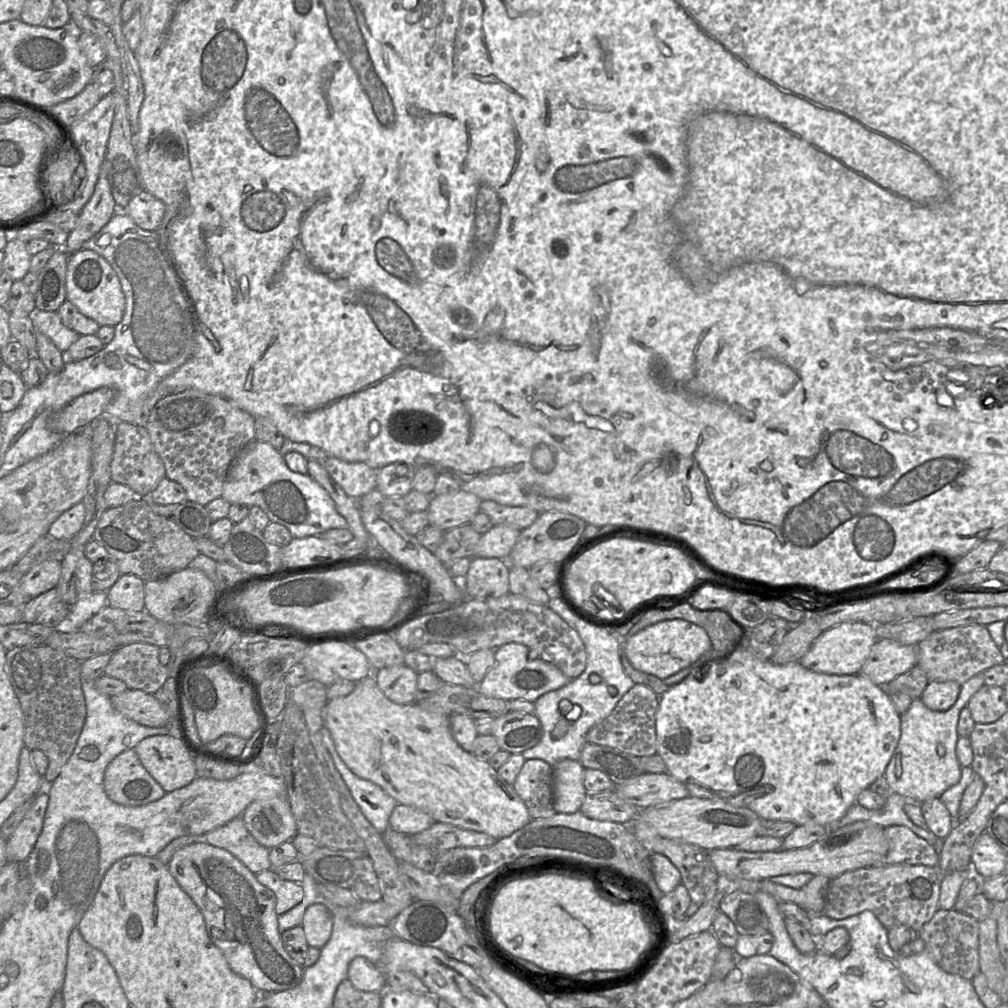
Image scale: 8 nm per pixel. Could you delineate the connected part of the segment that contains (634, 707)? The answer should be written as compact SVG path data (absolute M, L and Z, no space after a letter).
M635 684L618 702L612 713L587 732L587 743L608 746L636 757L657 754L656 713L659 697L651 688Z

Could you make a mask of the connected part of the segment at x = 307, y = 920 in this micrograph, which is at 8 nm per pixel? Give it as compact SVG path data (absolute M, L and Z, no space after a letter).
M313 904L306 909L301 926L309 947L321 949L331 937L333 917L325 905Z

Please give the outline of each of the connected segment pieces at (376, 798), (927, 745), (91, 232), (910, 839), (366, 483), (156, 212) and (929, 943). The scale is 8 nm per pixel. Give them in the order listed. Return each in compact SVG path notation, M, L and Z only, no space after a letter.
M323 726L321 733L323 743L328 749L336 769L362 814L378 832L384 833L389 828L389 818L398 804L397 801L377 784L355 775L338 755L328 728Z
M982 672L970 678L962 684L955 704L947 711L931 710L920 698L912 701L909 709L901 714L900 739L884 773L892 792L920 804L931 798L939 798L944 791L959 782L962 768L956 756L959 715L983 685Z
M105 160L105 167L100 167L99 178L93 195L80 212L78 223L69 233L66 243L62 249L69 255L81 250L83 244L97 234L110 221L112 216L115 214L115 205L116 202L113 198L107 178L107 162Z
M893 825L885 827L884 833L889 842L889 850L884 858L885 865L938 867L939 856L934 847L909 828Z
M323 455L323 465L330 477L354 500L376 489L378 470L363 462L346 462Z
M144 190L130 200L126 214L142 229L156 231L164 218L165 205L148 190Z
M954 908L951 910L939 909L932 919L916 933L925 942L925 948L929 950L940 968L972 981L980 972L979 923L973 917Z

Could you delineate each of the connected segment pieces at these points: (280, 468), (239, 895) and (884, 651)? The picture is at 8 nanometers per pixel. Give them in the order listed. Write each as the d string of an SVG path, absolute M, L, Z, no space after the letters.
M254 439L232 463L222 496L230 504L258 506L271 522L285 526L294 538L322 535L331 529L349 528L327 491L308 474L291 471L283 456L267 442Z
M198 841L177 850L167 867L178 885L201 911L210 939L221 950L236 974L249 980L258 992L284 991L300 983L304 967L293 960L283 946L275 911L275 895L272 890L259 883L256 874L240 860L223 848Z
M878 639L872 646L860 674L878 686L885 686L917 664L917 644L903 645L891 639Z

